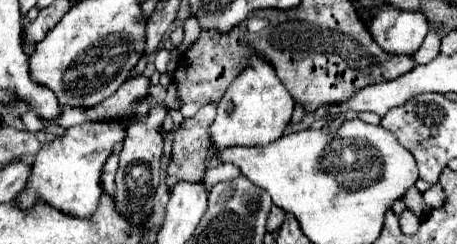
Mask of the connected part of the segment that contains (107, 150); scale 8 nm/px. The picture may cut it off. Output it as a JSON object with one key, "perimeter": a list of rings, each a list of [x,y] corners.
{"perimeter":[[[86,121],[82,125],[66,129],[64,135],[56,137],[50,143],[44,143],[36,153],[36,161],[32,165],[32,175],[24,191],[16,197],[20,207],[32,207],[40,197],[48,201],[48,205],[70,213],[88,217],[98,207],[98,199],[102,193],[102,169],[108,157],[114,151],[116,143],[122,143],[126,137],[126,129],[122,121]]]}

